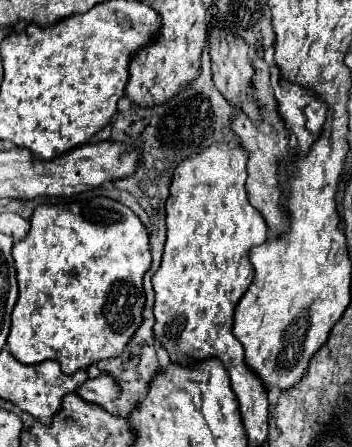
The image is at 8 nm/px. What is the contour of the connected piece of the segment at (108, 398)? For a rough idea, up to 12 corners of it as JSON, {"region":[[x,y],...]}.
{"region":[[109,374],[87,380],[77,388],[83,400],[107,406],[121,388]]}

